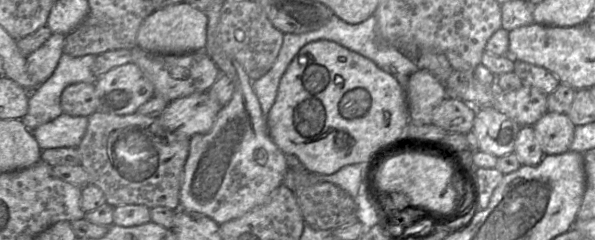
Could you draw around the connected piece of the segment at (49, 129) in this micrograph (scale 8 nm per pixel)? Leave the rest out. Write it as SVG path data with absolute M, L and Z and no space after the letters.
M62 113L52 121L40 125L32 131L41 150L78 147L85 135L88 117L71 116Z

